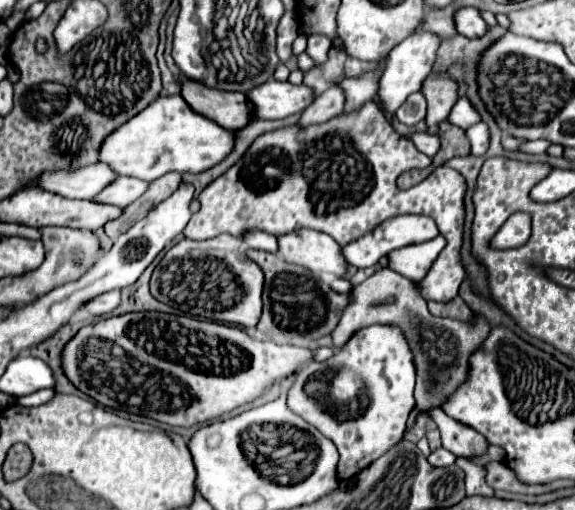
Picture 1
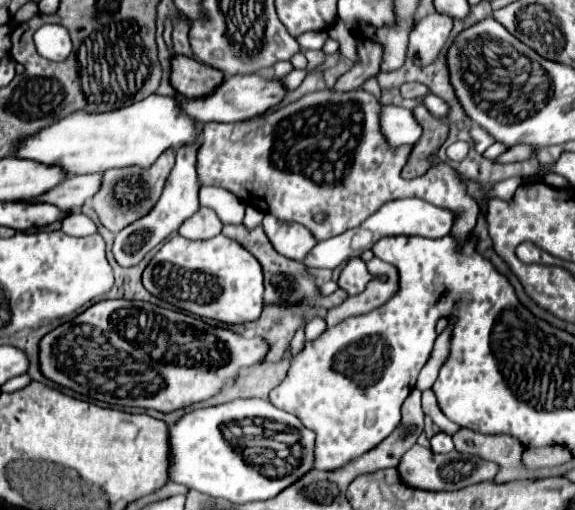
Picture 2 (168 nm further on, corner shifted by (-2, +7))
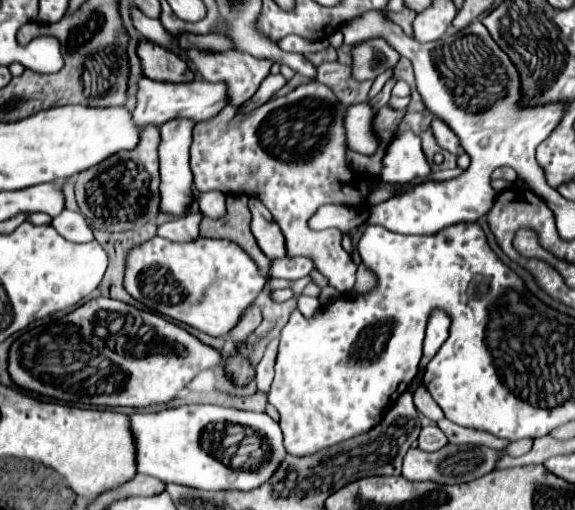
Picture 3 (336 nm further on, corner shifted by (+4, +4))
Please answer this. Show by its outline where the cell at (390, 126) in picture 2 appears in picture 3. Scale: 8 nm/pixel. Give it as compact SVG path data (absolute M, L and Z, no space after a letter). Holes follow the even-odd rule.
M366 103L346 107L348 145L356 153L372 155L378 147L378 137L372 131L372 119L374 119L374 109L368 107Z

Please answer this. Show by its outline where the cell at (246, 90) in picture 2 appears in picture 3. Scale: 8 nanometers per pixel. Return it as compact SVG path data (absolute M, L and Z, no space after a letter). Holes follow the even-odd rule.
M142 77L138 81L136 91L136 107L132 109L134 123L146 125L162 125L174 117L188 117L194 121L204 121L214 117L222 107L228 105L226 85L224 83L208 83L208 81L190 81L190 83L162 83Z

